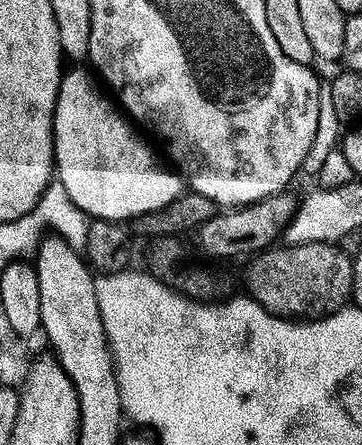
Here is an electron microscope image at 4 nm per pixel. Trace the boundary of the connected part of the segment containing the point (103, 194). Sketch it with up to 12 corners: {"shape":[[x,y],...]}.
{"shape":[[86,67],[64,71],[54,171],[88,217],[185,191]]}

